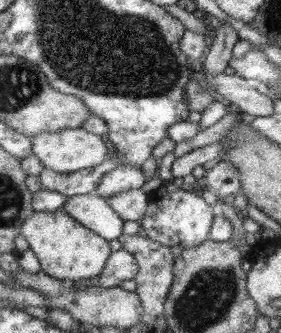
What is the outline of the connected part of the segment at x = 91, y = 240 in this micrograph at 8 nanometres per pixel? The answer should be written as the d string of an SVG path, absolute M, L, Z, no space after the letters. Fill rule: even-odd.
M60 209L38 211L22 225L21 234L27 239L29 249L39 259L41 270L54 279L80 281L95 278L105 269L106 259L112 251L108 242L91 228L84 227L78 220Z

